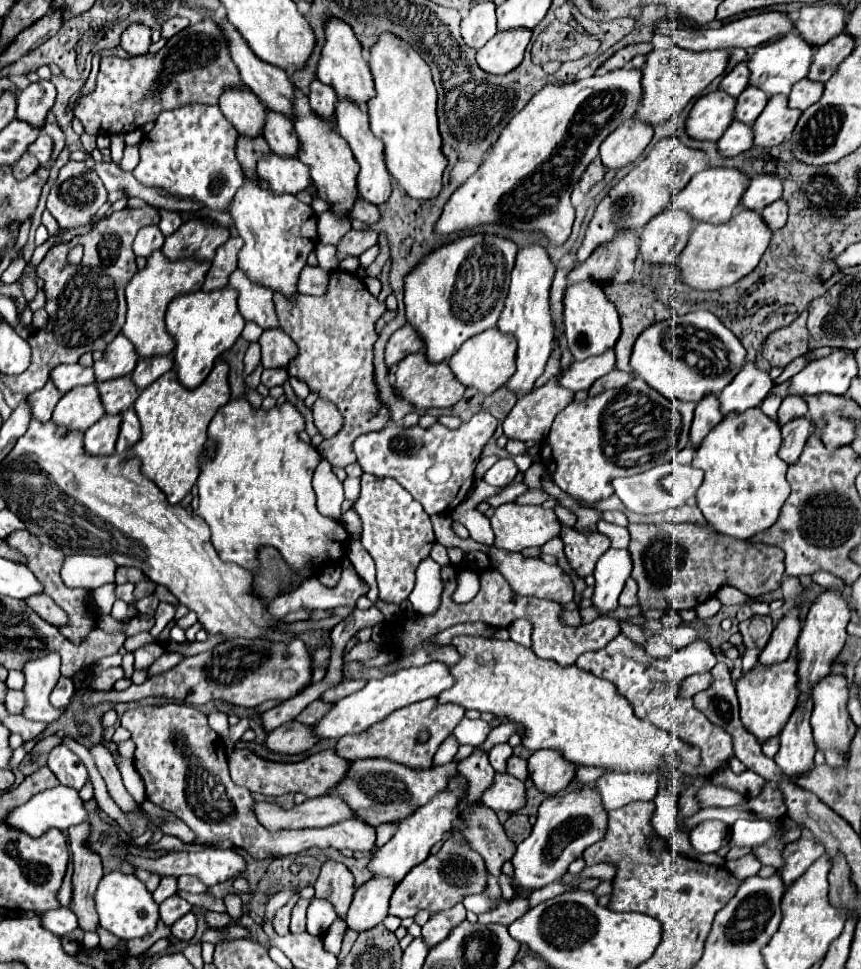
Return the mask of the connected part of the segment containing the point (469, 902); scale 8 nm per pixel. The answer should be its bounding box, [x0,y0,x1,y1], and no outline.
[463,893,493,915]

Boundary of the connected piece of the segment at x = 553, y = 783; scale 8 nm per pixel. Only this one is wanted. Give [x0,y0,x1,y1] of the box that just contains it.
[529,749,577,795]

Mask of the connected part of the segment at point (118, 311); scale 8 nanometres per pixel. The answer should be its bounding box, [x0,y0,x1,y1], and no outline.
[1,207,161,395]

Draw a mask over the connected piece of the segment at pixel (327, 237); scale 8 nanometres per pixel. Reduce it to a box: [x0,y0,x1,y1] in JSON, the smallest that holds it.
[317,211,351,245]

